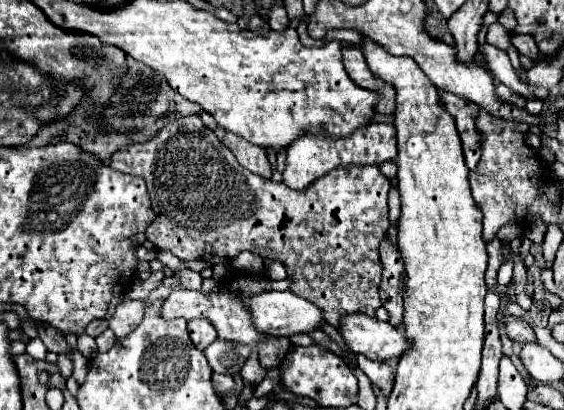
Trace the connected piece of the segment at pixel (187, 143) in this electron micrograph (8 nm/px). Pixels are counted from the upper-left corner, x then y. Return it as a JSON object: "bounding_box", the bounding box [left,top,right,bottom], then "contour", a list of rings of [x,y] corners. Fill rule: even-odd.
{"bounding_box":[110,114,390,328],"contour":[[[194,114],[168,122],[156,138],[150,138],[144,144],[132,144],[114,152],[110,166],[118,172],[142,176],[146,180],[156,218],[144,234],[156,248],[170,250],[182,260],[206,260],[212,264],[230,264],[242,250],[280,260],[286,264],[288,276],[292,276],[292,292],[320,306],[326,322],[334,328],[340,328],[340,320],[346,314],[360,312],[374,316],[382,306],[378,296],[382,280],[378,244],[390,226],[390,180],[380,174],[378,166],[340,166],[316,178],[308,188],[292,190],[284,182],[274,182],[242,168],[234,154]]]}

